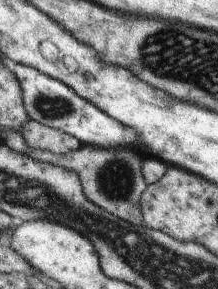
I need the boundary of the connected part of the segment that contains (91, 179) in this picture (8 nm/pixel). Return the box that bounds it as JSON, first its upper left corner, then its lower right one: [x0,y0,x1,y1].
[18,145,147,224]

